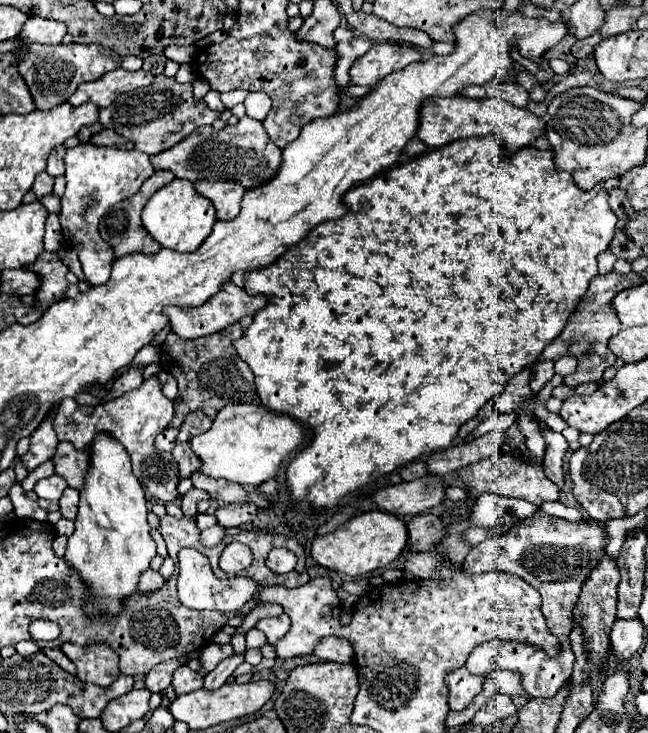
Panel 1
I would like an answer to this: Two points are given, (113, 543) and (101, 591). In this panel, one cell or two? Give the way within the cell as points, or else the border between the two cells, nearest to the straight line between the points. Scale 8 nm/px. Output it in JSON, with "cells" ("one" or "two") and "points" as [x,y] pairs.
{"cells":"one","points":[[113,567]]}

